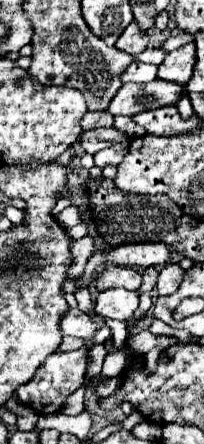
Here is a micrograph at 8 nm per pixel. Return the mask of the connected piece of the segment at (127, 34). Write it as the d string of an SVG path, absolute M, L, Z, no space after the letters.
M131 23L131 25L123 31L123 35L117 39L115 47L117 47L119 51L129 53L129 55L139 55L139 53L143 53L143 51L147 49L147 39L149 39L149 37L137 27L137 23Z

